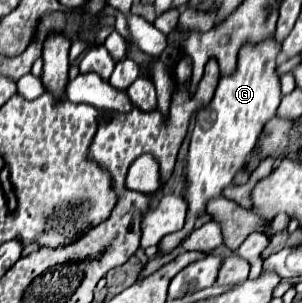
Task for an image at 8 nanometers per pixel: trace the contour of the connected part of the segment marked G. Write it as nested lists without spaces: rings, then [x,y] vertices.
[[[275,36],[265,38],[259,44],[243,44],[237,58],[237,68],[229,76],[219,78],[213,100],[197,110],[195,128],[191,134],[189,156],[185,166],[185,200],[189,204],[187,222],[181,232],[169,234],[159,244],[159,254],[169,254],[191,230],[193,222],[205,214],[207,200],[221,196],[223,188],[233,182],[237,170],[243,168],[247,154],[251,154],[257,136],[267,120],[271,120],[281,102],[281,84],[277,76],[277,54],[281,44]]]

